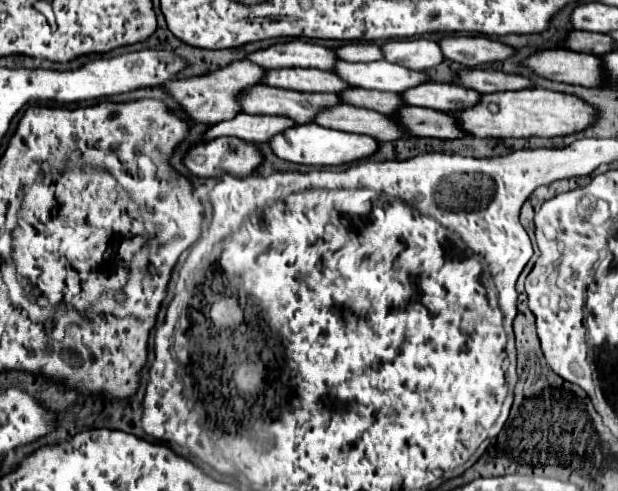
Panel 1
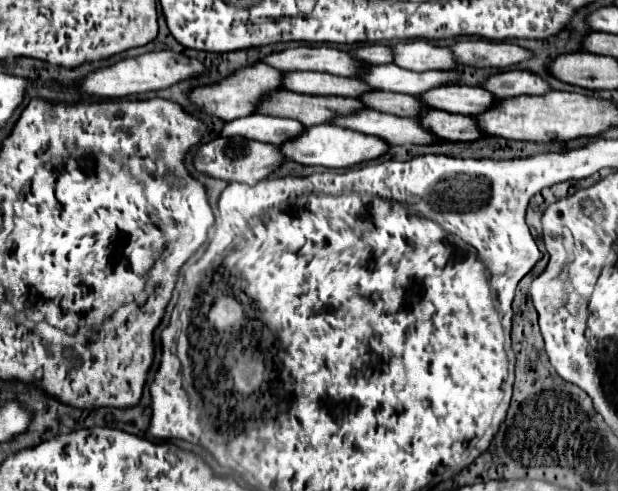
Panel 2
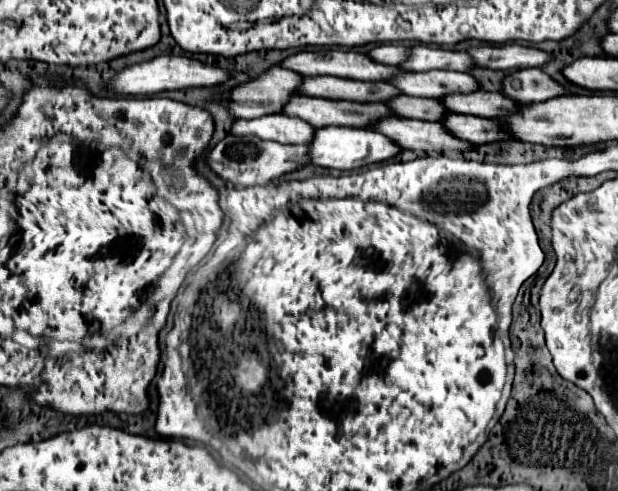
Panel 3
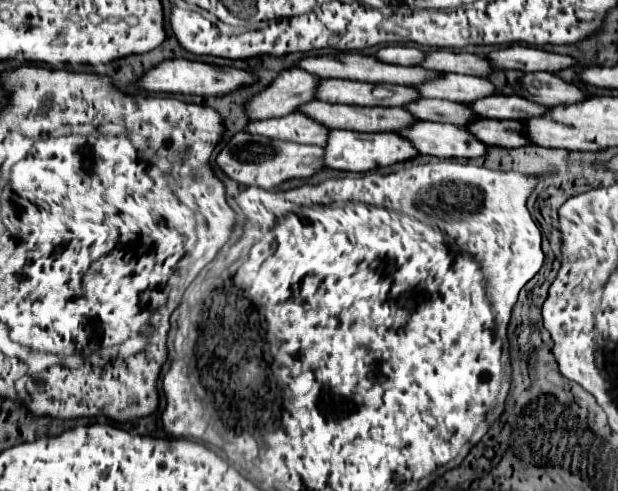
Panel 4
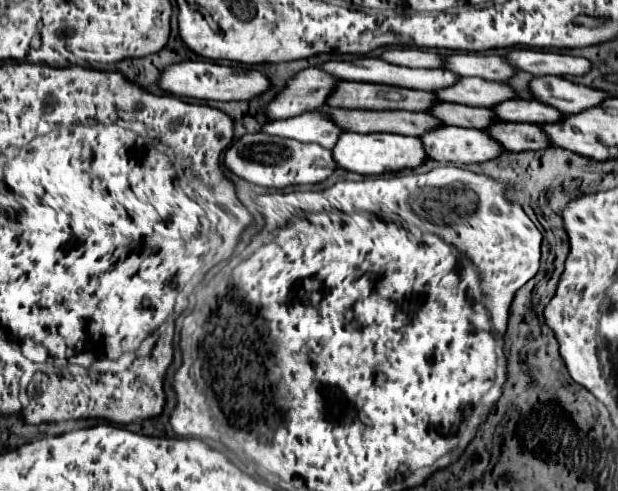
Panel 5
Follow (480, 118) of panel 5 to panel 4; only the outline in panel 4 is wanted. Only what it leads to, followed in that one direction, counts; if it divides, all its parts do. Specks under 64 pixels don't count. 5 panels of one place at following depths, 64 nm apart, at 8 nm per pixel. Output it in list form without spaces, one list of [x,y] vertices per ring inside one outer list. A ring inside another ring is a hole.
[[[418,98],[416,102],[410,102],[404,106],[412,116],[418,120],[430,120],[430,122],[448,122],[456,126],[464,126],[464,122],[472,122],[476,114],[456,102],[450,100],[430,100],[430,98]]]

